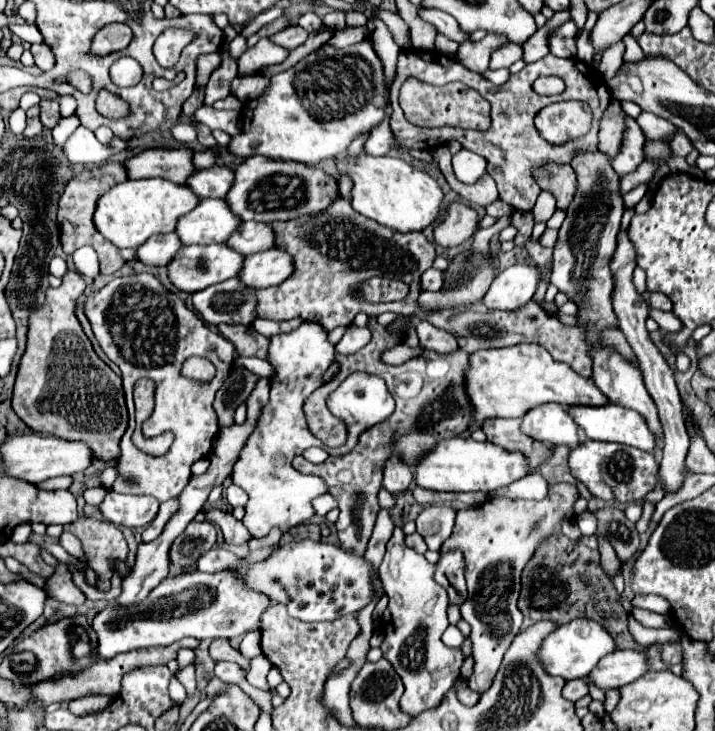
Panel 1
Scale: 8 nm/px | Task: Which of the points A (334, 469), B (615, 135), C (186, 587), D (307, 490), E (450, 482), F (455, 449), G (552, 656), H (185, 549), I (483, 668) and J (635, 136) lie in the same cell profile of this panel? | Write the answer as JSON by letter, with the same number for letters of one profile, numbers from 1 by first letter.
{"A":1,"B":2,"C":3,"D":4,"E":5,"F":5,"G":6,"H":7,"I":8,"J":9}

